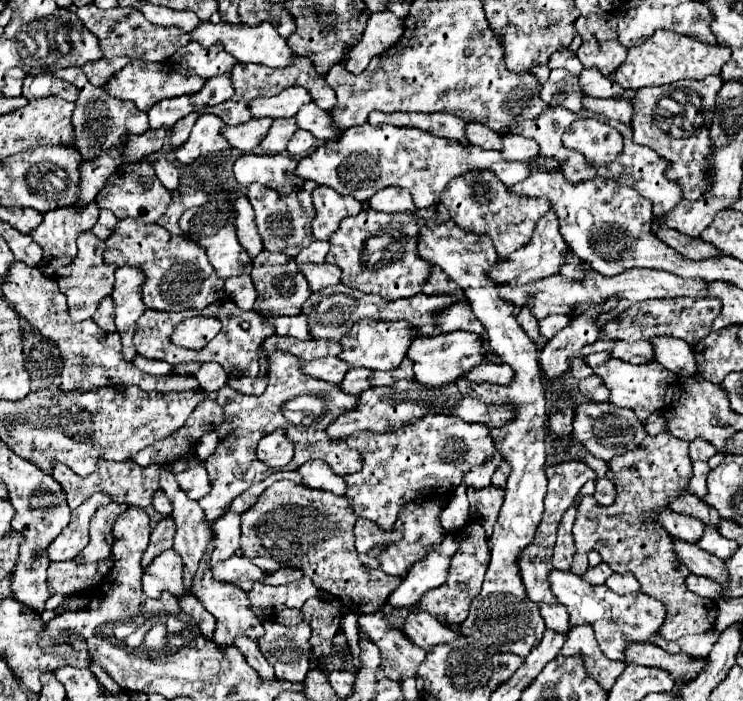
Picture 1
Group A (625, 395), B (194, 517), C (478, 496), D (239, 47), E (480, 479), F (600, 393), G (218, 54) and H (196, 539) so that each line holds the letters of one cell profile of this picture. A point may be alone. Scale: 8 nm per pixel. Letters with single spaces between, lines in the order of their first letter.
A
B H
C
D
E
F
G

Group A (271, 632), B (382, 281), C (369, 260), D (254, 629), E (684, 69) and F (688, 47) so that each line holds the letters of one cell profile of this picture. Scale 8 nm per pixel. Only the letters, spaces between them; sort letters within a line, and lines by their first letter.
A
B C
D
E F

